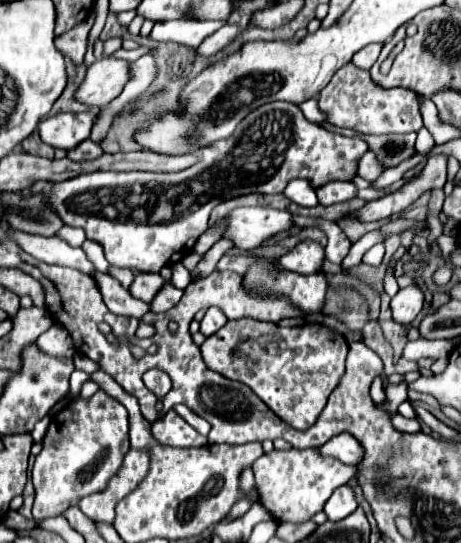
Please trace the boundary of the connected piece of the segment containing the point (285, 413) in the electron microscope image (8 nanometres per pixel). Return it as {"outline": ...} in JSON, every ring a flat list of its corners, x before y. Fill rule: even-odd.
{"outline":[[232,319,222,329,218,329,214,335,206,337,206,341,200,345,204,363,216,371,222,373,228,379,242,381,248,385,284,423,288,423,292,429,308,429,318,419,320,411,324,409,328,395,338,385,342,373,344,373,344,361,348,353,348,341,344,335,330,327,322,327,320,323,304,323,300,327,280,327,270,321,258,321,258,319]]}

